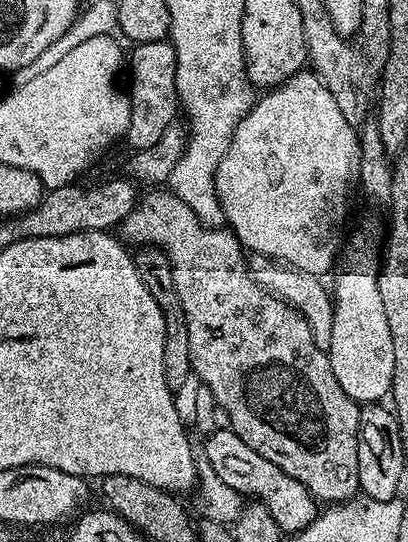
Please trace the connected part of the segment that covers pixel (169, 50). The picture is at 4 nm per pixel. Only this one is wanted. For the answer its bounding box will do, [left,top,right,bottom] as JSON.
[124,41,179,151]

